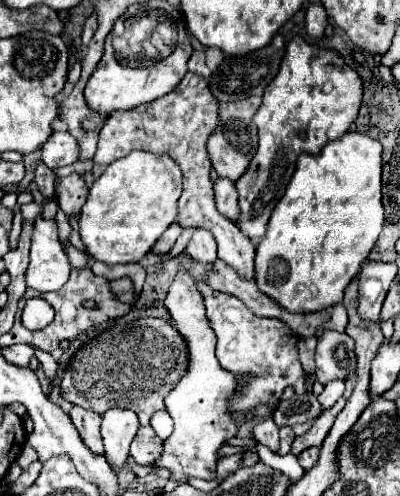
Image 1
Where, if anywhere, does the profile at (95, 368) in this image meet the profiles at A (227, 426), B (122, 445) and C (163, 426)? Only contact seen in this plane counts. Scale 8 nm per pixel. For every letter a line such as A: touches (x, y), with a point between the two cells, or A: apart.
A: touches (187, 361)
B: touches (125, 408)
C: touches (153, 413)

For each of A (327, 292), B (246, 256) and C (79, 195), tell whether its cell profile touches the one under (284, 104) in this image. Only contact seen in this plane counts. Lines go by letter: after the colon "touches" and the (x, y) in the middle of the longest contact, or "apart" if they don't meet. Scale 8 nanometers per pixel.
A: touches (293, 174)
B: touches (243, 234)
C: apart

